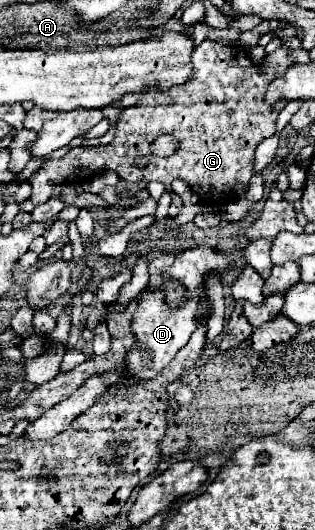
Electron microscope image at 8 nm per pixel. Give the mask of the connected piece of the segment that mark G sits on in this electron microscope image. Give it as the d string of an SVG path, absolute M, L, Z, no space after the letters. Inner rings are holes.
M218 41L200 43L192 53L194 71L188 85L176 85L166 91L150 89L138 105L124 109L124 115L116 125L116 135L112 143L98 147L74 147L64 157L48 159L32 175L30 183L34 191L32 197L20 205L20 211L32 211L38 203L42 203L44 185L92 177L104 169L116 171L120 179L128 183L164 183L164 177L180 177L206 203L228 199L226 191L236 181L250 181L254 173L254 151L260 141L276 133L276 117L286 105L276 103L272 107L266 107L264 93L266 87L276 77L282 77L294 61L288 59L288 49L284 47L266 55L266 61L268 65L266 69L262 69L262 65L250 65L248 55L240 47L222 45ZM164 133L180 139L180 151L168 159L150 155L150 143ZM138 157L148 157L150 163L140 169L134 165L134 159Z

